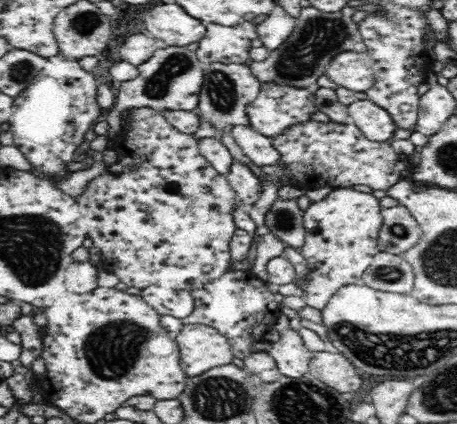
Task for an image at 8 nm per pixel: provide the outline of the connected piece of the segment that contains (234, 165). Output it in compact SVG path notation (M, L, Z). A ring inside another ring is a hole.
M233 158L226 178L246 209L259 198L261 178L256 176L246 164Z

